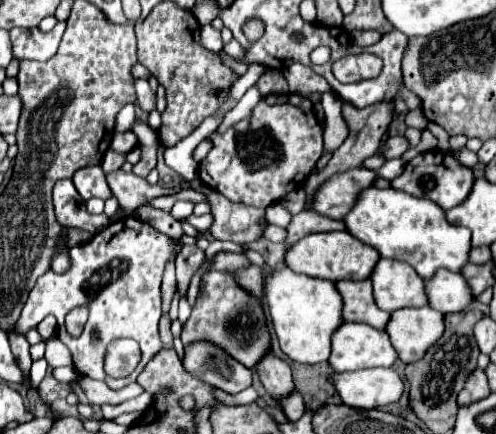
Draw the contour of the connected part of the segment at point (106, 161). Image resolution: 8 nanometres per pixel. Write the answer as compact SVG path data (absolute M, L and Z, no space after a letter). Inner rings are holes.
M108 148L102 162L100 162L100 166L108 174L108 172L114 172L114 170L120 170L124 162L126 162L126 154L116 154L116 150Z

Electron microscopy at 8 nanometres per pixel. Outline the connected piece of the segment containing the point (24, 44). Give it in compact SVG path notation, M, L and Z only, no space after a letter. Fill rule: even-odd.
M56 24L56 28L48 34L42 34L38 28L12 28L10 30L10 42L12 42L12 50L14 50L14 58L16 60L40 60L46 62L50 60L56 50L58 50L58 42L62 38L64 32L64 24Z

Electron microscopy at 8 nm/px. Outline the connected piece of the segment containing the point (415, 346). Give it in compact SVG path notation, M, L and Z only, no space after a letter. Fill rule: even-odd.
M430 306L396 310L390 314L384 330L390 336L398 358L404 364L410 364L424 358L426 350L444 334L444 314Z

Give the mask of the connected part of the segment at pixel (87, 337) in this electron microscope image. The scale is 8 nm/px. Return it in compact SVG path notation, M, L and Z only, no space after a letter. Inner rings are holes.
M136 216L120 218L112 222L108 228L104 228L102 232L94 234L90 242L72 246L72 252L68 254L70 268L64 274L56 274L48 270L44 276L38 278L22 310L20 322L16 322L16 330L20 334L26 334L30 328L38 326L48 314L56 316L58 338L72 352L76 370L92 380L104 380L112 390L120 390L126 384L136 382L138 374L152 358L152 354L158 354L164 348L158 334L160 284L162 284L162 274L168 258L178 250L180 246L174 248L172 240L166 234L154 230L150 224L138 220ZM76 306L90 308L90 318L80 338L70 336L64 328L64 316ZM94 334L96 334L96 342L92 342ZM116 338L132 338L140 344L142 350L142 358L136 370L130 376L118 380L106 376L102 368L104 350L108 342Z

